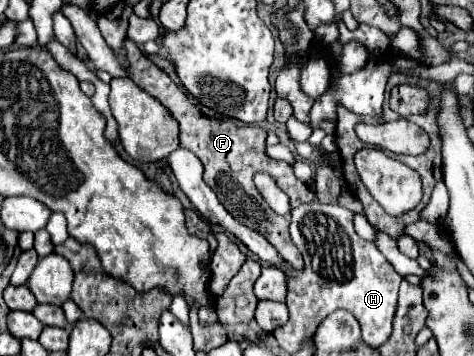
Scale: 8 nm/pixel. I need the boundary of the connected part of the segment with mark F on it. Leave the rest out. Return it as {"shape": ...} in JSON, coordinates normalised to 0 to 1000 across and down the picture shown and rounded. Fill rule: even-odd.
{"shape":[[[264,110],[259,115],[259,138],[264,138],[264,160],[268,160],[268,205],[272,222],[281,222],[302,256],[314,256],[314,267],[323,267],[327,278],[335,278],[357,312],[361,323],[373,334],[378,346],[378,390],[382,390],[382,413],[399,419],[403,430],[411,430],[420,441],[420,452],[432,469],[428,503],[432,514],[454,531],[458,559],[475,576],[475,587],[513,632],[546,649],[576,694],[584,694],[584,705],[593,711],[593,722],[601,733],[610,733],[627,761],[639,756],[639,722],[631,711],[631,699],[618,688],[614,666],[610,666],[610,626],[614,626],[614,604],[589,610],[580,604],[568,576],[546,553],[538,520],[534,520],[534,486],[542,480],[563,480],[568,492],[580,497],[584,520],[614,553],[614,581],[627,581],[635,570],[660,565],[665,542],[660,531],[652,531],[639,508],[631,508],[618,492],[618,475],[610,458],[597,452],[580,452],[559,430],[559,385],[563,368],[546,351],[496,351],[492,340],[462,340],[462,334],[445,334],[435,323],[424,323],[424,312],[416,306],[395,267],[369,239],[369,228],[348,211],[340,194],[331,194],[302,149],[297,138]]]}

